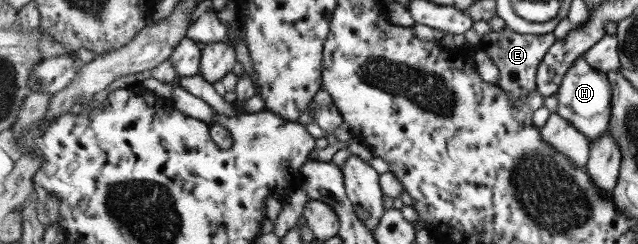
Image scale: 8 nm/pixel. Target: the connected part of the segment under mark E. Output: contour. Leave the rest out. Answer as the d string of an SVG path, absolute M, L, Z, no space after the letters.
M505 27L500 32L492 32L482 36L481 47L486 55L499 69L498 85L502 86L513 104L520 105L530 96L530 92L537 91L537 72L542 60L549 55L550 48L557 42L554 34L519 34Z

